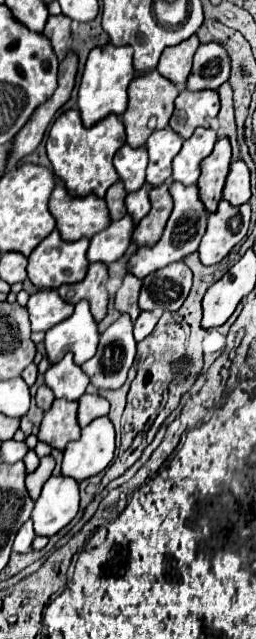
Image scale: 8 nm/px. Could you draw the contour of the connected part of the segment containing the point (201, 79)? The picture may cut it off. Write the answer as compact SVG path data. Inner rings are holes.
M218 43L200 45L194 55L194 65L186 81L188 91L202 91L202 89L218 89L222 83L228 81L230 73L230 59L228 53Z

